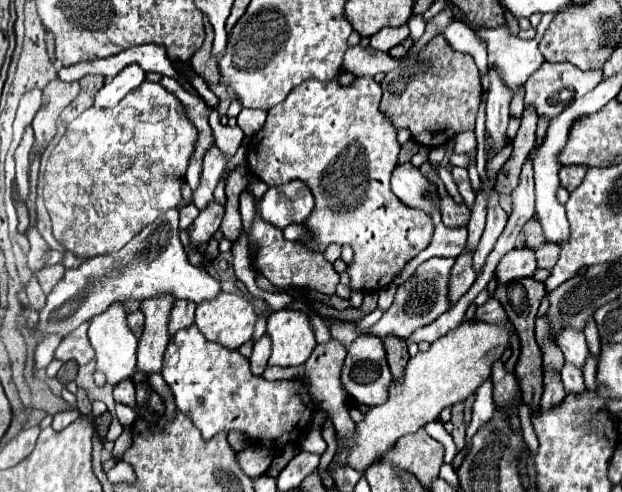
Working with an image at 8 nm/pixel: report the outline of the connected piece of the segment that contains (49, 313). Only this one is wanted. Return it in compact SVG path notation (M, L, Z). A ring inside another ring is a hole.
M168 210L118 252L94 256L84 260L78 268L68 268L64 272L64 278L48 294L46 306L40 310L38 328L44 334L56 332L60 336L66 336L82 322L88 322L96 314L108 310L110 304L124 300L148 300L162 294L170 294L178 300L190 300L196 304L214 300L220 294L218 280L186 260L186 252L178 240L178 234L178 210Z

